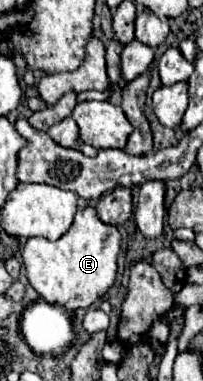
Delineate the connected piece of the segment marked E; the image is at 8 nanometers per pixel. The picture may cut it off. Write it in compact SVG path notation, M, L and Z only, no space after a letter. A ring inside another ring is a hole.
M91 206L77 210L69 232L59 240L51 242L45 238L29 238L25 242L21 256L27 280L37 294L51 304L59 304L67 310L89 308L115 282L119 242L119 230L99 222L99 216Z

